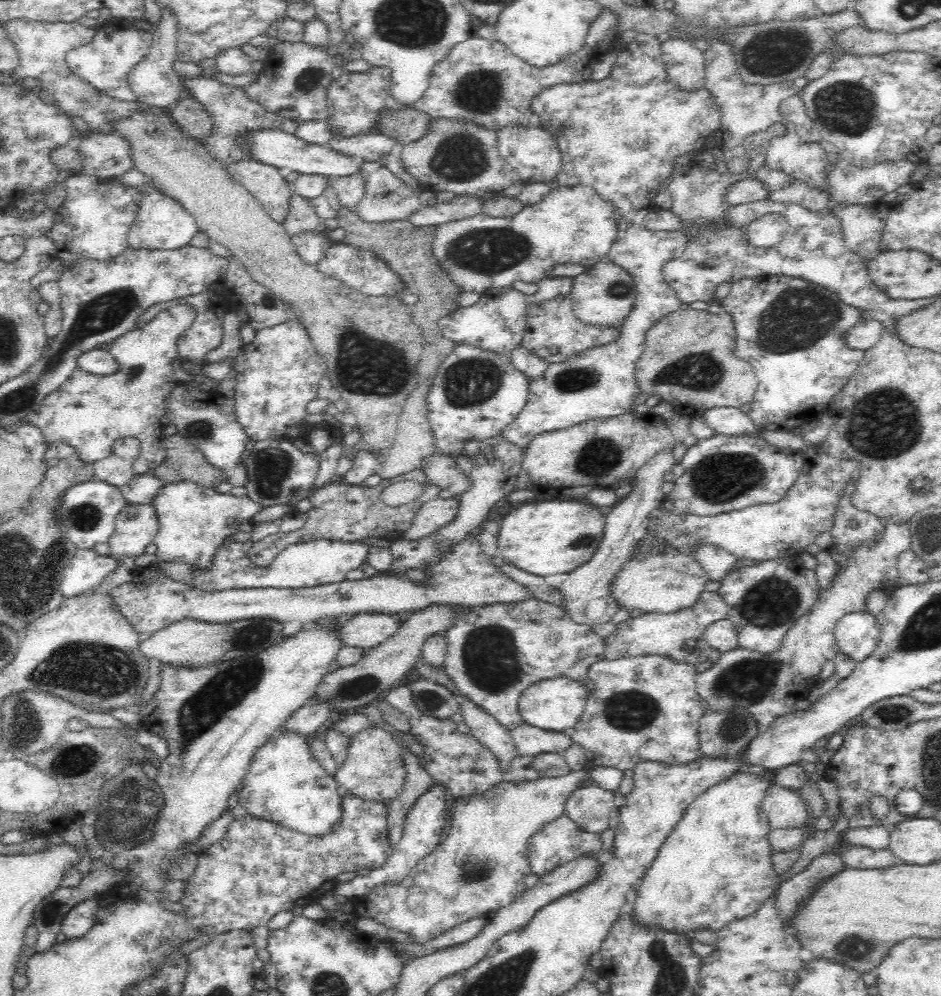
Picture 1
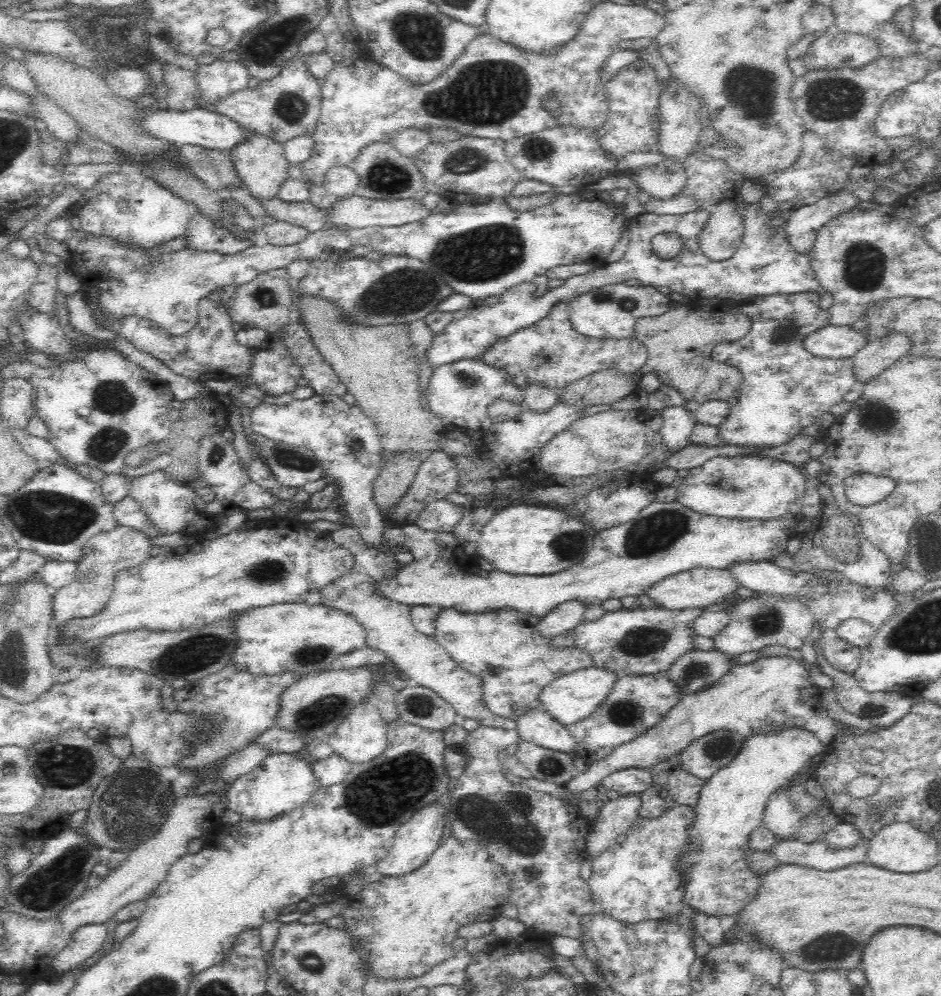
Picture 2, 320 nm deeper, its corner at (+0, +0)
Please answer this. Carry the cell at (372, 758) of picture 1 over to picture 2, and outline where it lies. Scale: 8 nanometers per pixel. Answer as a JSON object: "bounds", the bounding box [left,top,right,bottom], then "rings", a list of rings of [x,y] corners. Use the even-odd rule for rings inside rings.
{"bounds":[326,699,387,763],"rings":[[[368,699],[352,706],[348,716],[338,724],[334,734],[326,738],[334,754],[349,763],[372,760],[384,752],[387,723]]]}

